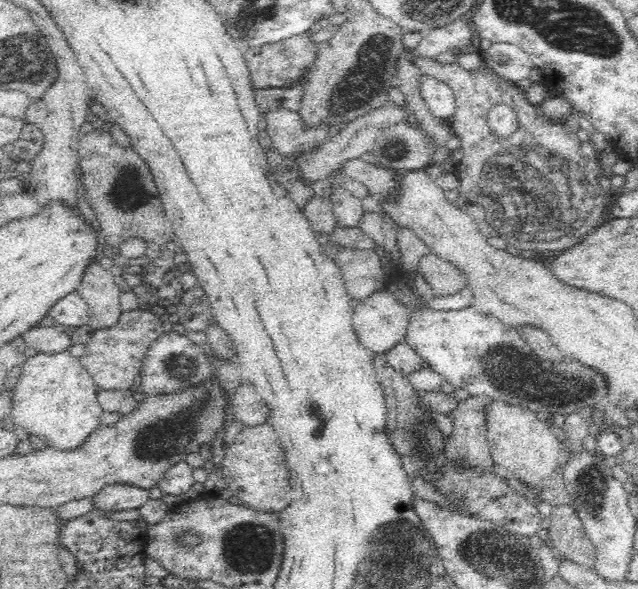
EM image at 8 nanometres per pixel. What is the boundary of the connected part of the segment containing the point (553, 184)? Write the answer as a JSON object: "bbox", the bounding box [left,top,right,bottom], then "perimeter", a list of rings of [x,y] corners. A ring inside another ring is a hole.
{"bbox":[405,50,611,251],"perimeter":[[[405,50],[405,57],[410,59],[424,76],[430,76],[447,83],[454,92],[456,98],[456,111],[450,120],[450,127],[454,134],[460,138],[464,154],[463,159],[452,164],[452,169],[460,178],[458,187],[458,205],[464,207],[467,214],[474,217],[479,224],[479,230],[487,238],[502,236],[510,246],[520,250],[535,249],[540,251],[564,251],[576,243],[582,241],[582,237],[593,229],[600,227],[604,219],[604,208],[608,207],[611,193],[607,193],[600,187],[600,181],[550,181],[550,145],[554,155],[562,159],[562,165],[566,165],[568,179],[600,179],[602,175],[601,165],[598,160],[594,163],[586,163],[584,155],[580,152],[580,139],[576,131],[566,125],[565,122],[549,123],[540,116],[540,110],[528,102],[525,91],[520,90],[515,83],[508,82],[482,65],[478,70],[468,71],[456,62],[438,63],[433,59],[417,57],[415,50]],[[504,103],[510,105],[518,115],[520,127],[516,133],[512,133],[507,139],[492,135],[487,126],[486,116],[494,105]]]}

